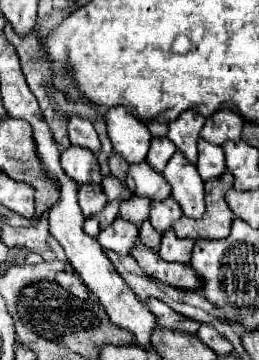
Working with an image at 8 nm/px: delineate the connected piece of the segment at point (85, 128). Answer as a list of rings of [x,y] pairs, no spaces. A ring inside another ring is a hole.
[[[76,115],[70,117],[68,137],[70,137],[72,145],[76,145],[76,147],[90,149],[92,153],[98,153],[98,151],[100,151],[98,133],[96,133],[94,125],[92,125],[88,119],[82,119],[82,117],[76,117]]]

